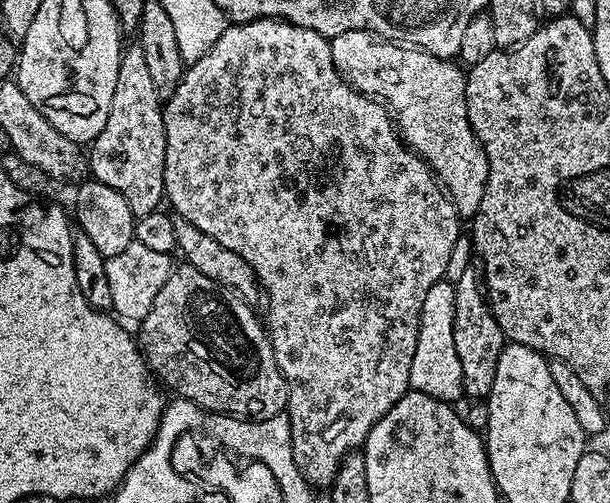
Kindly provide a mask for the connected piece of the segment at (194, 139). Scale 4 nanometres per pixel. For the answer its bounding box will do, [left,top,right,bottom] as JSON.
[162,17,460,487]

